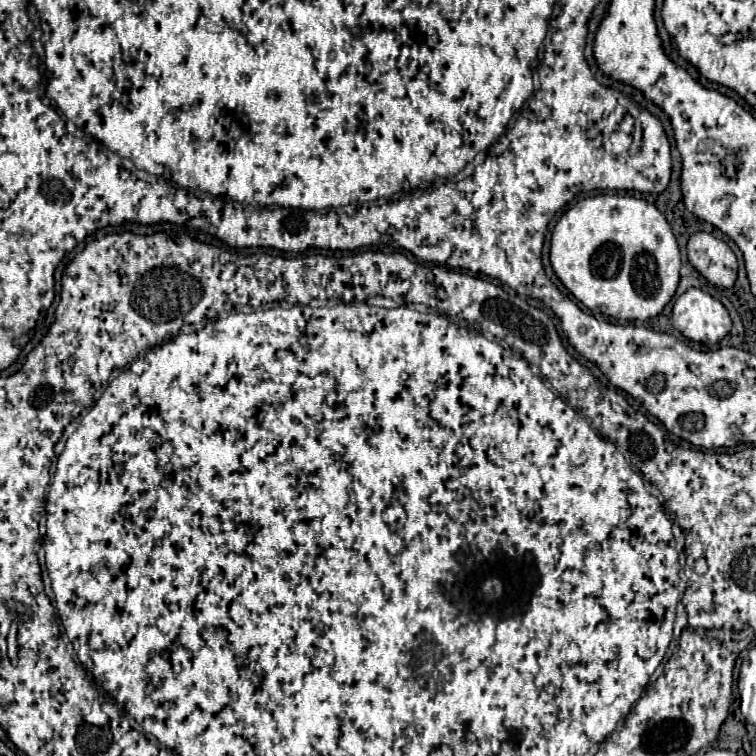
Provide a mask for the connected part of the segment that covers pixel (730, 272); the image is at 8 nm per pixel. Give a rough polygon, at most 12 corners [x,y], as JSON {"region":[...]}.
{"region":[[692,234],[690,264],[714,286],[732,288],[738,262],[712,234]]}

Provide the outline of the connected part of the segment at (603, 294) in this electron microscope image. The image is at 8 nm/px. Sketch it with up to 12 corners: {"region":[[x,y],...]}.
{"region":[[642,198],[578,200],[550,262],[592,312],[648,320],[680,250]]}

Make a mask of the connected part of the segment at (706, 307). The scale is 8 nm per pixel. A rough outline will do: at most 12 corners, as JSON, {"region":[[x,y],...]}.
{"region":[[700,288],[676,298],[670,320],[706,346],[732,328],[724,304]]}

